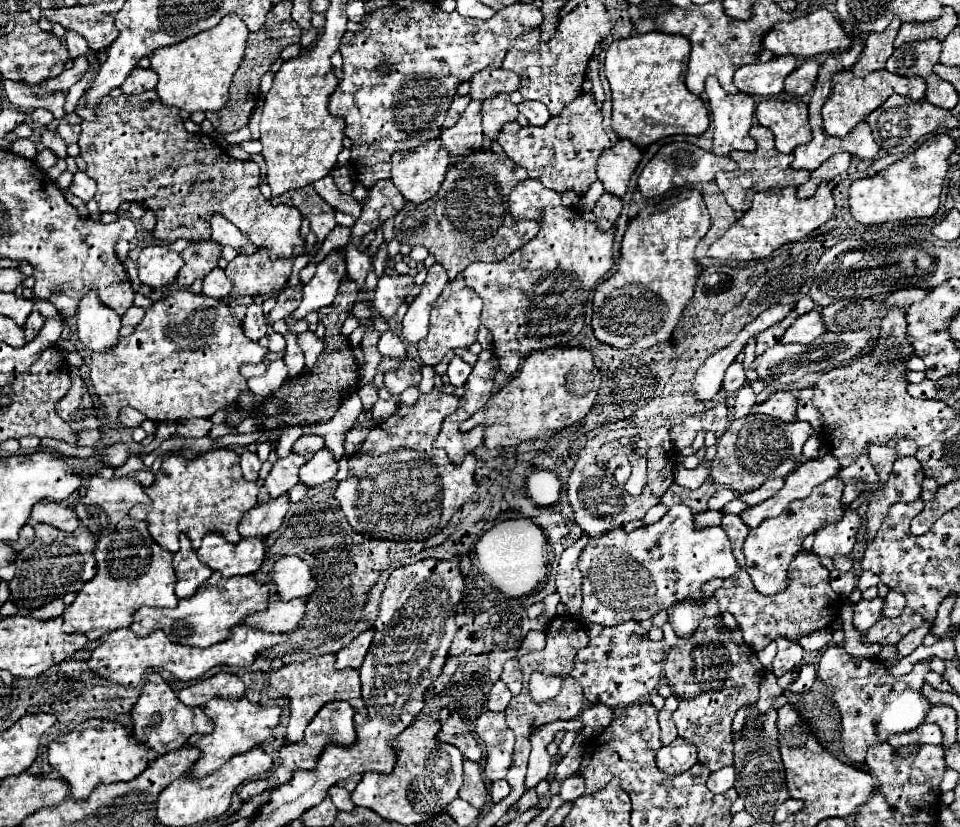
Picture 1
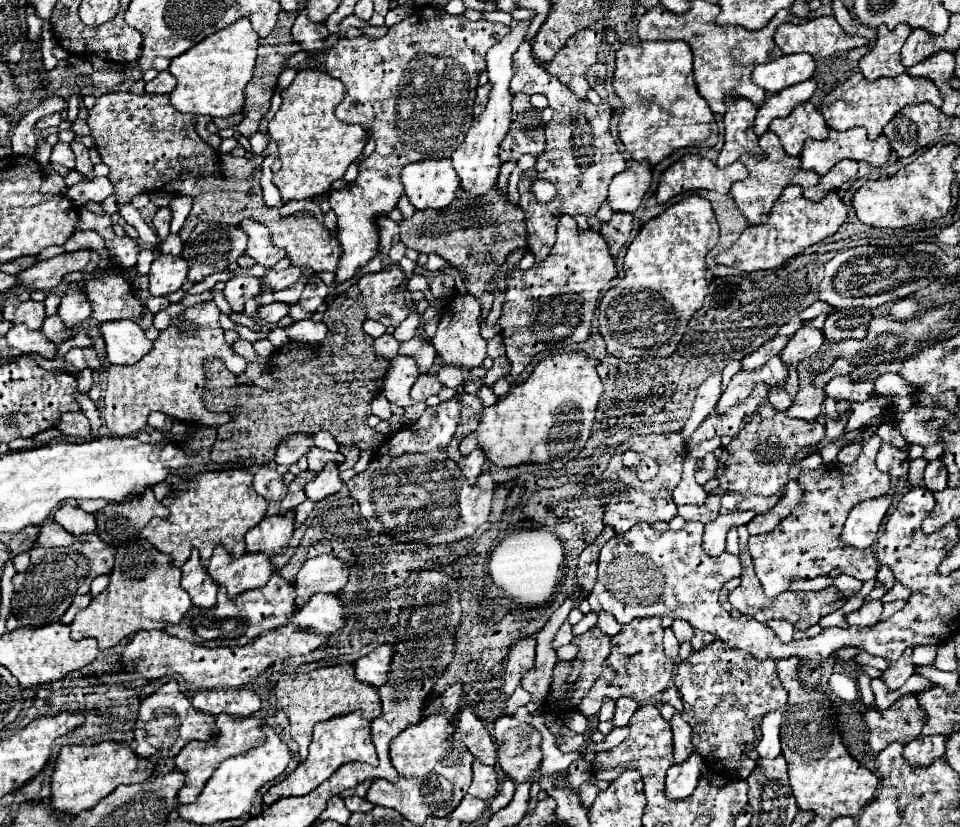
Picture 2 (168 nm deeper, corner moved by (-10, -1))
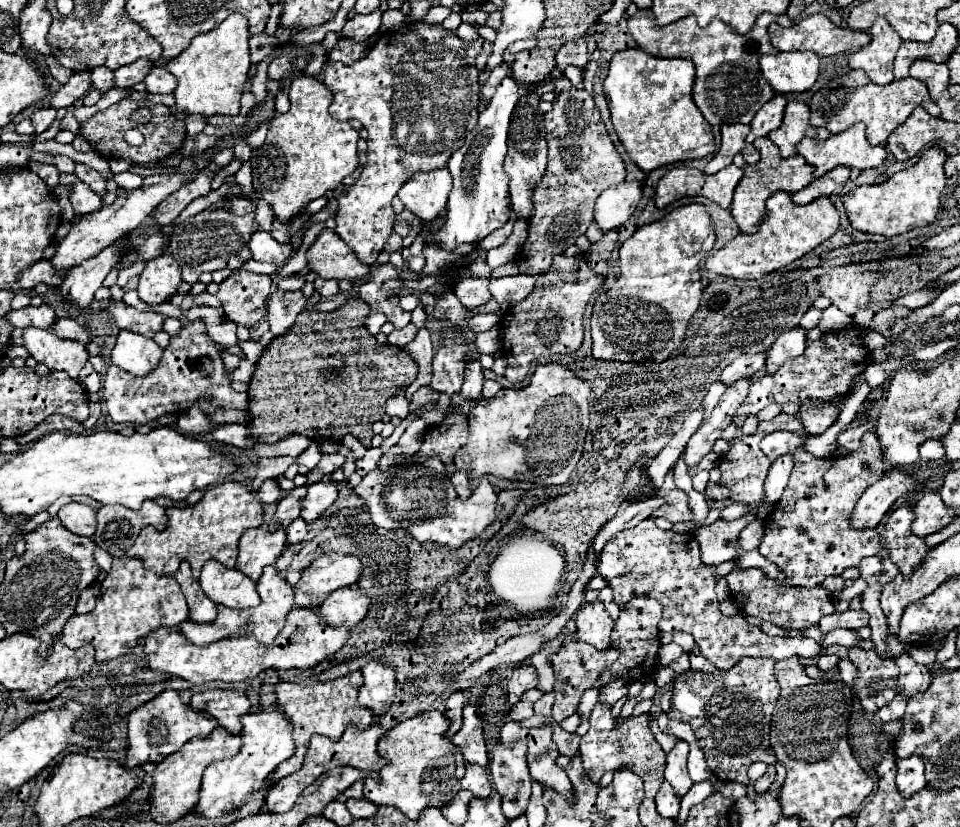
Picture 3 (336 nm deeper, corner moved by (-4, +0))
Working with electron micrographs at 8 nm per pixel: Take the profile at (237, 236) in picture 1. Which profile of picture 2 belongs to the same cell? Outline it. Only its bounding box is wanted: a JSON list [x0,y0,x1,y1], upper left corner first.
[238,219,284,267]

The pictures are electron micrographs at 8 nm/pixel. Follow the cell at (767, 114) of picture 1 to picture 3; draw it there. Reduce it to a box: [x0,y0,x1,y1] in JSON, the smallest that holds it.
[768,102,830,158]

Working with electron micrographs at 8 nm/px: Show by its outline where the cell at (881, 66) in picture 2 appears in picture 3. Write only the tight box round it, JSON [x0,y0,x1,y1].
[850,18,902,84]

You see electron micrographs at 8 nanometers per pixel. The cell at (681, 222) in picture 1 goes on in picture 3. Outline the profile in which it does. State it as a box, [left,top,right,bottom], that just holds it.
[592,204,714,362]

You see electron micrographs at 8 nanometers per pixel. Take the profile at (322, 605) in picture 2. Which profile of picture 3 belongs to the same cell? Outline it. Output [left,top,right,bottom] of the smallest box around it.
[320,584,370,628]

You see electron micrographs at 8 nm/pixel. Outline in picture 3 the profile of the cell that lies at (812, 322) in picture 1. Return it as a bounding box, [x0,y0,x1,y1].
[766,328,806,374]

